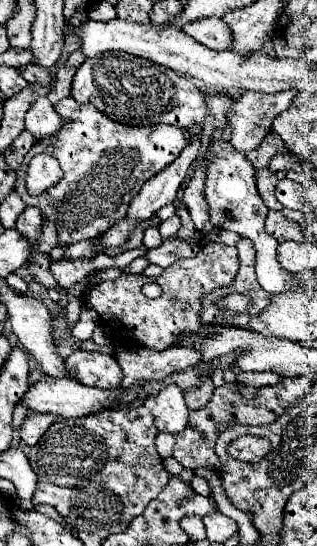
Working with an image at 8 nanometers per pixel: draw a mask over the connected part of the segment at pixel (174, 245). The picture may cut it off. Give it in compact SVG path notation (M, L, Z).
M165 240L161 246L149 250L145 256L149 258L151 264L157 264L161 268L171 266L175 260L179 258L193 258L199 252L199 246L191 246L187 242L179 242L179 240Z

